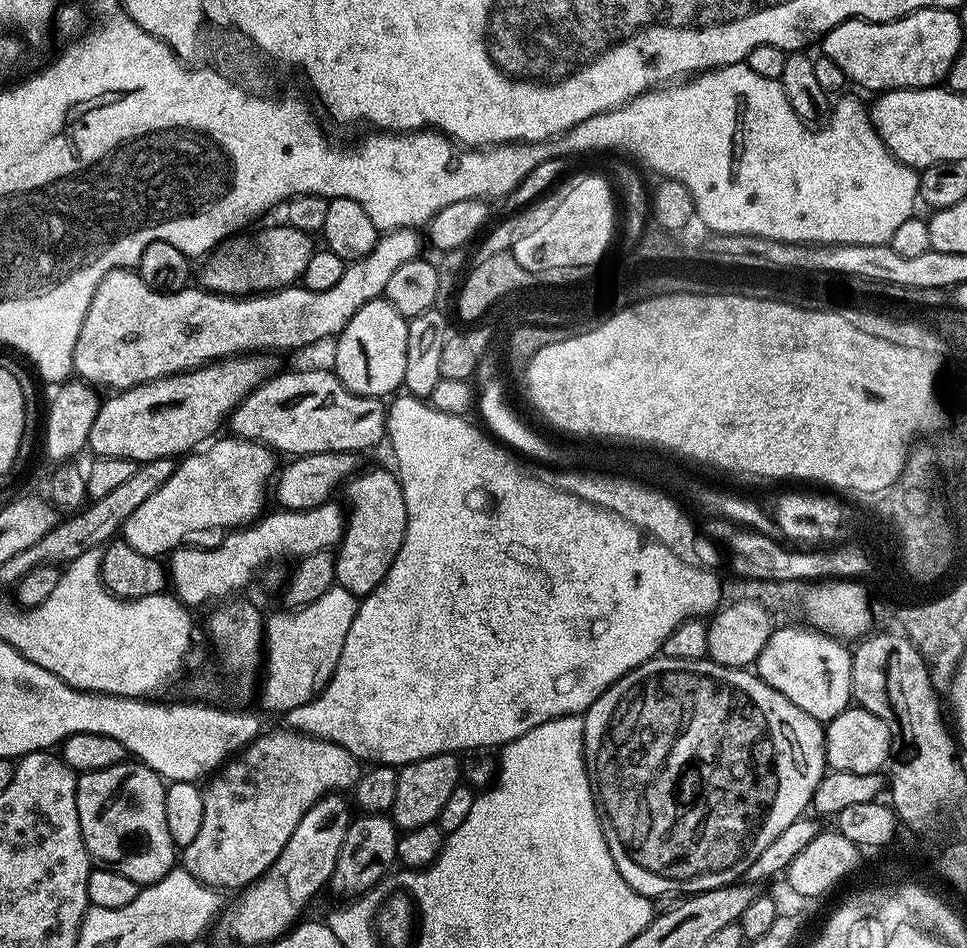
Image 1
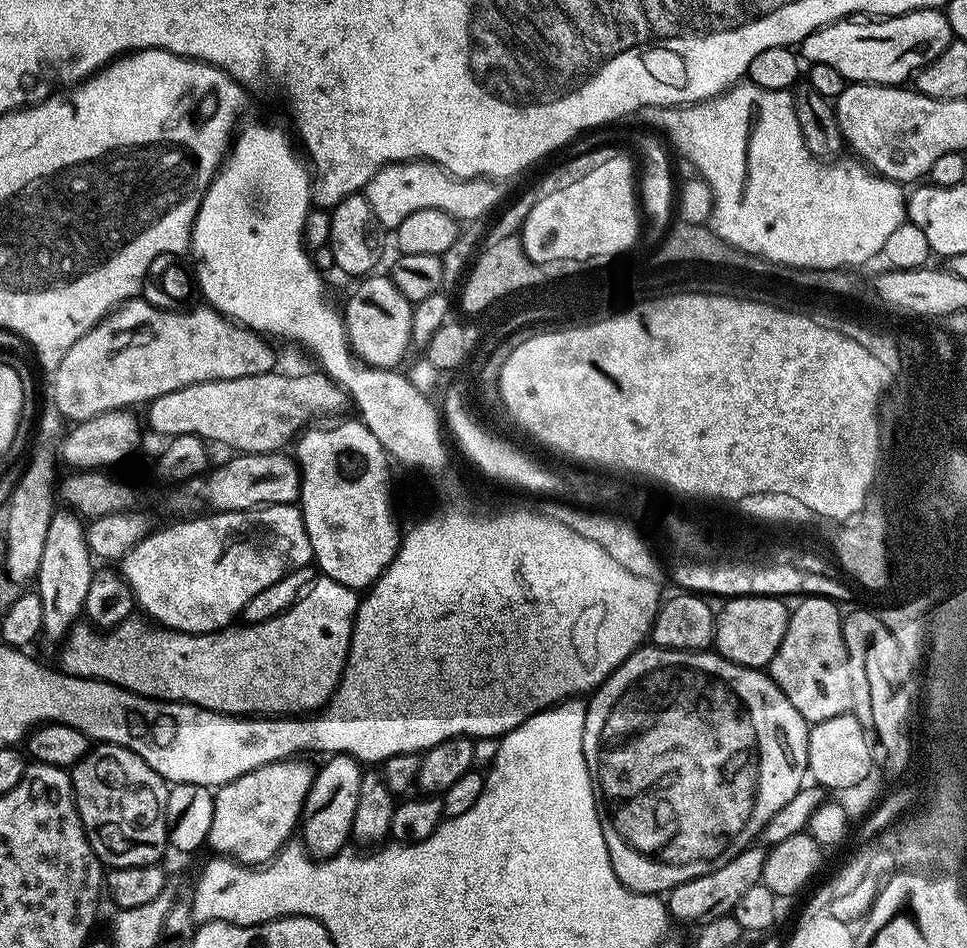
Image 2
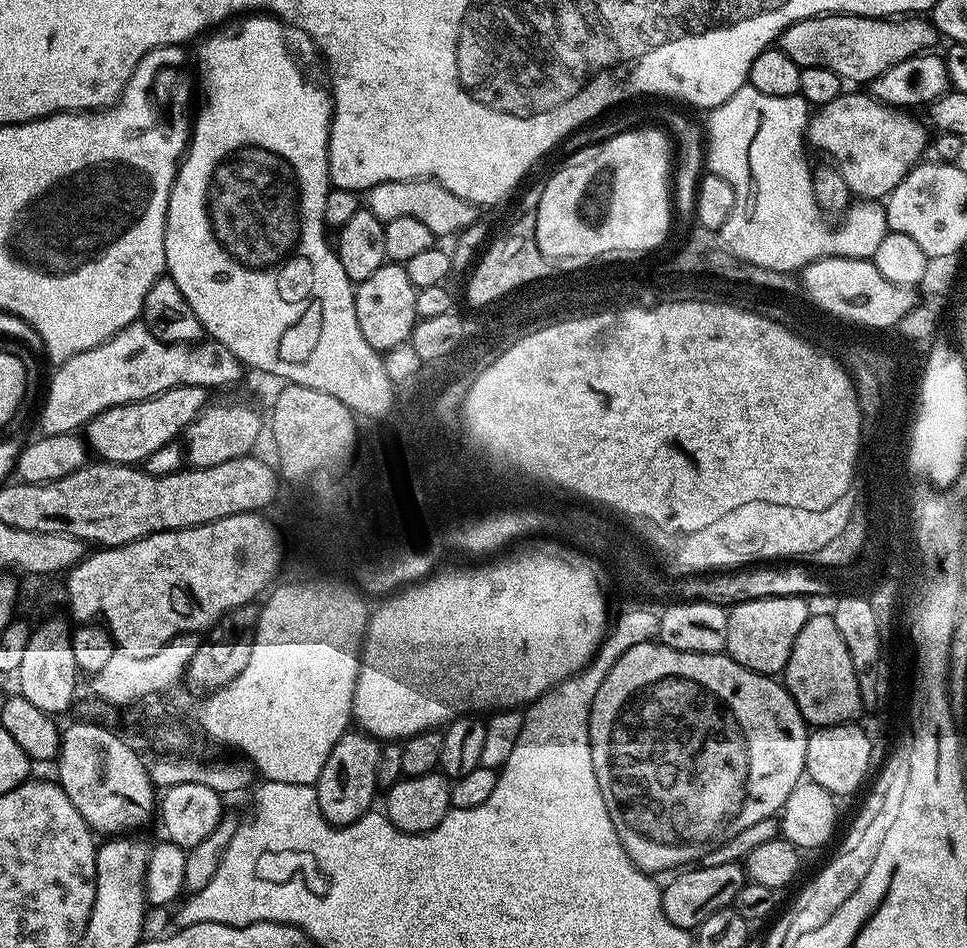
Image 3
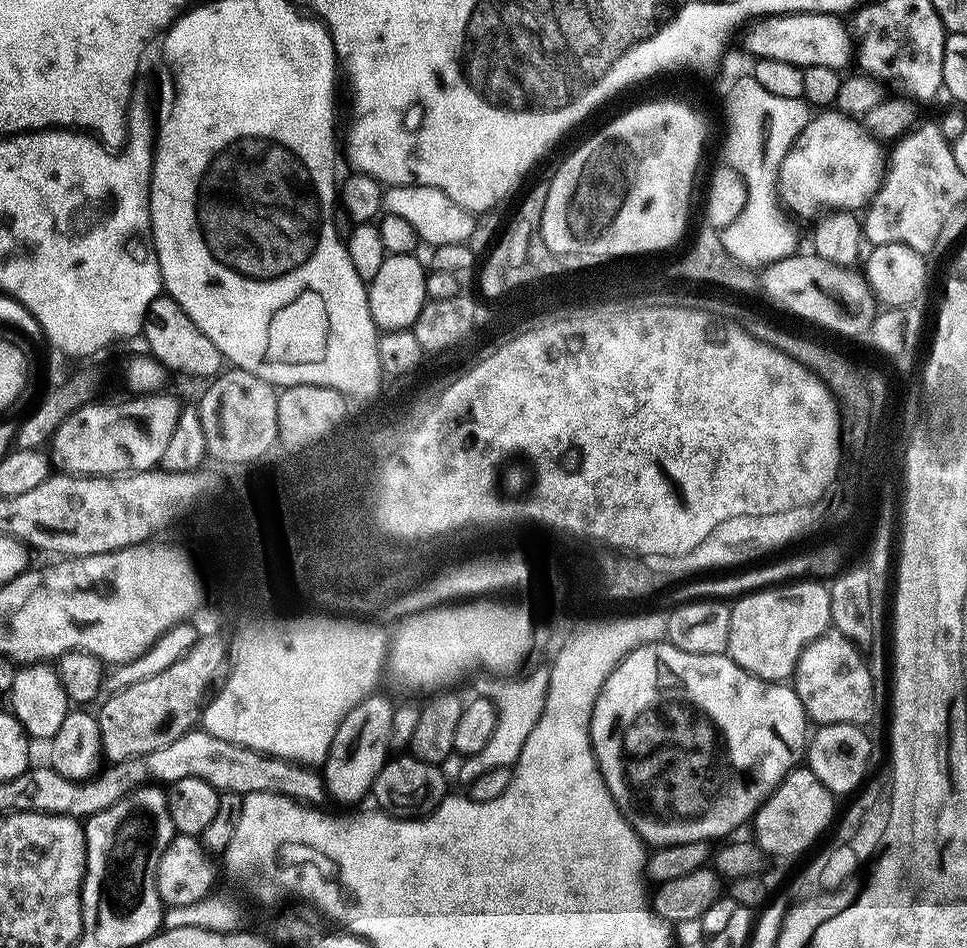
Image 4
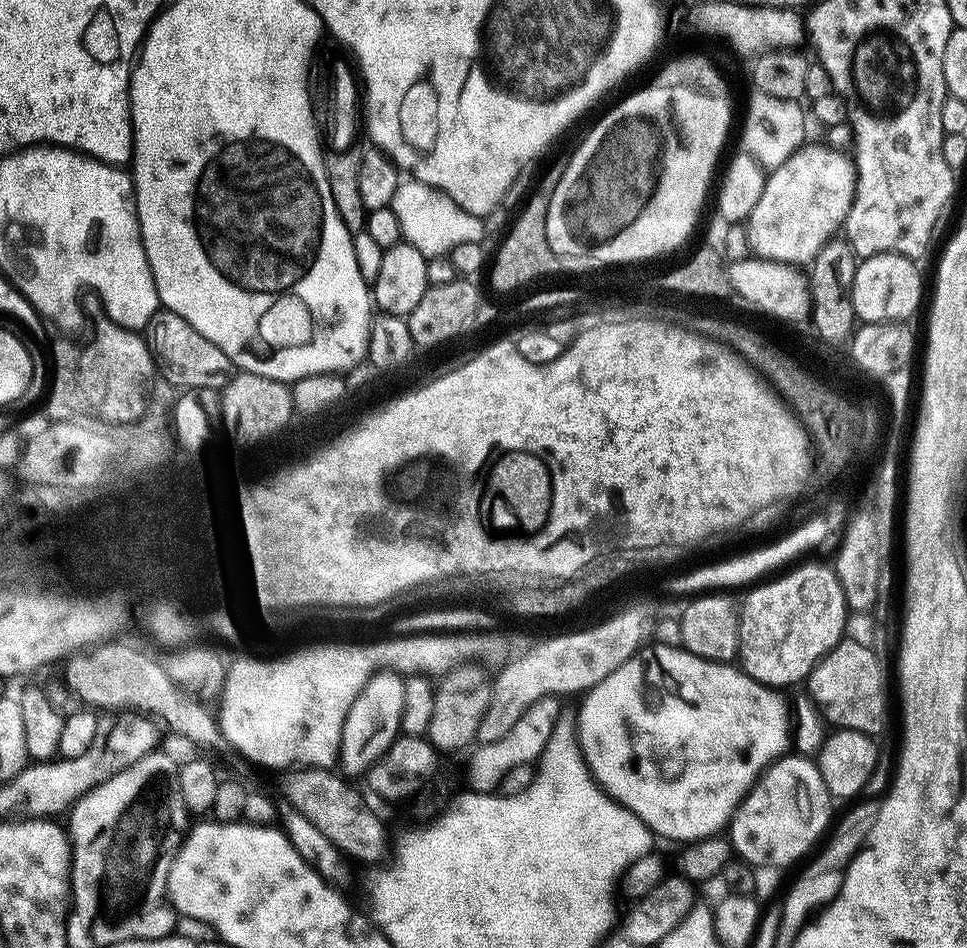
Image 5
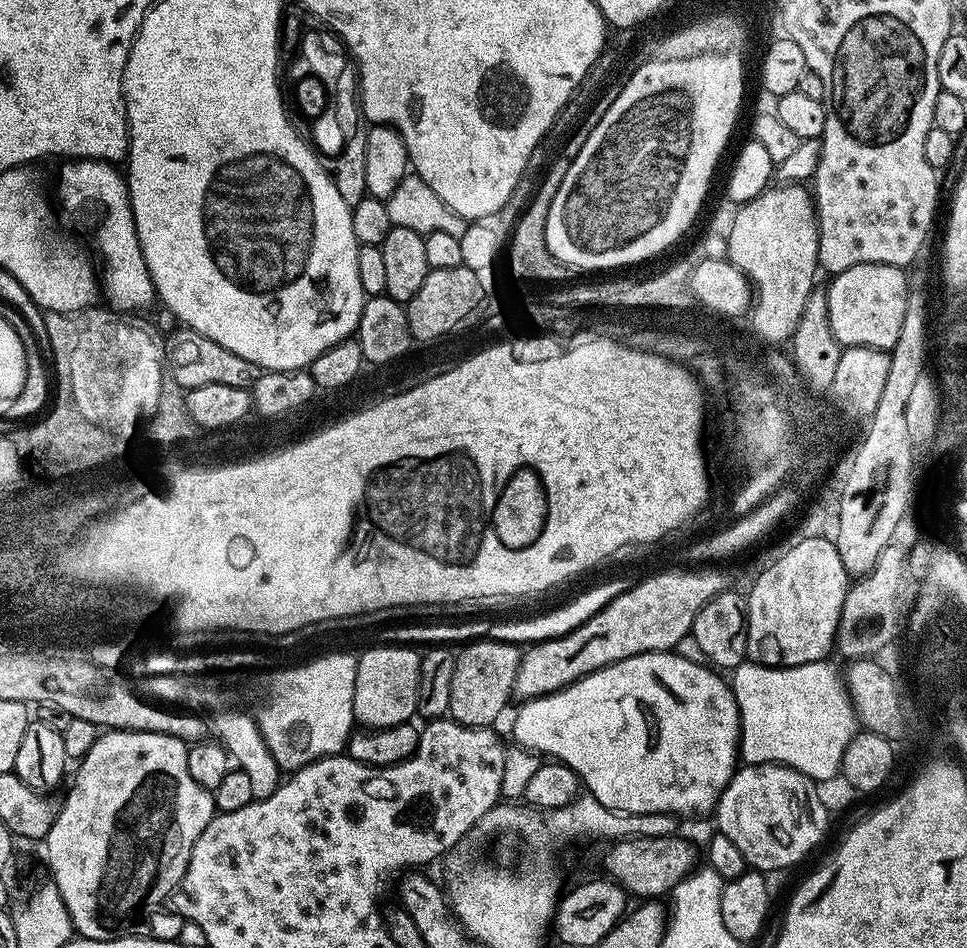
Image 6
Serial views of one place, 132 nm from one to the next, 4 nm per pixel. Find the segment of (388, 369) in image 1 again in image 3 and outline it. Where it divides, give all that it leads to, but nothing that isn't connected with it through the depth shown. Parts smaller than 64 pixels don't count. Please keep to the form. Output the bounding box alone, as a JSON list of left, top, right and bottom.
[356,262,417,354]

